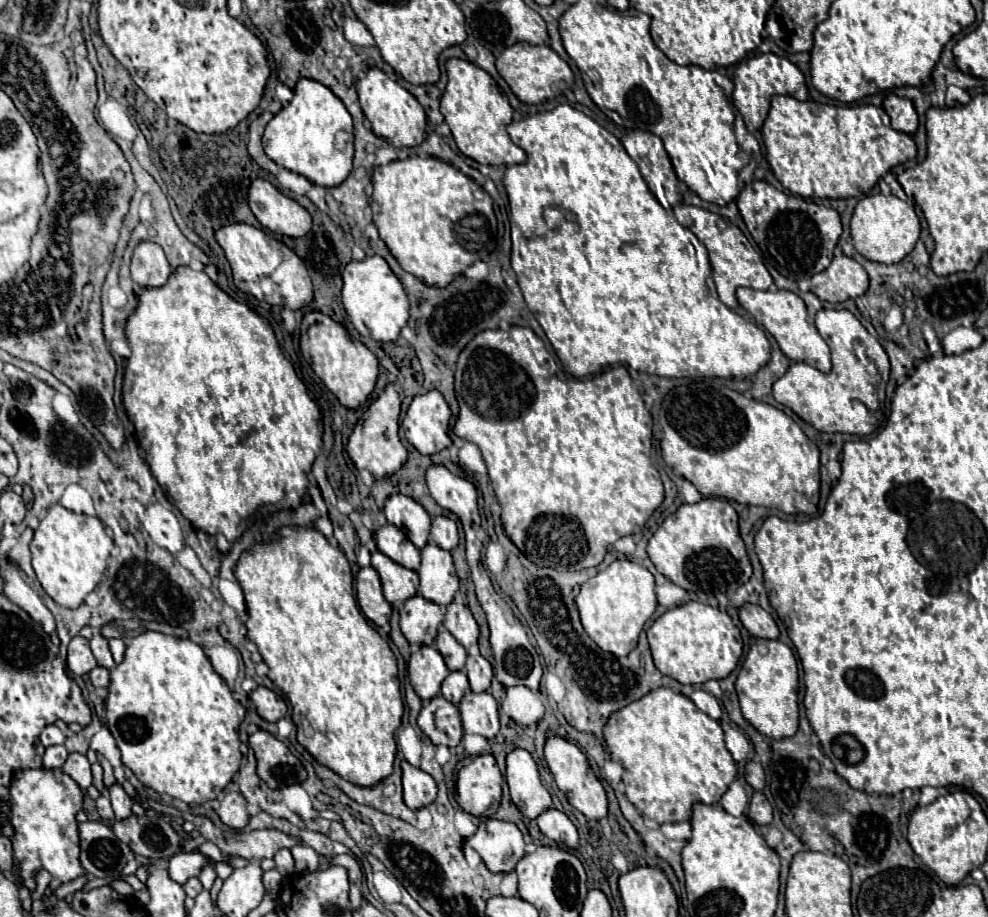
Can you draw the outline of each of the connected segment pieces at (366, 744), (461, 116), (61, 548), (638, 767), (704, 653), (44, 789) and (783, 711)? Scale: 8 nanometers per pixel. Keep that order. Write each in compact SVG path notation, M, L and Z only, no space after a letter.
M281 529L281 539L273 541L269 545L257 545L251 553L243 553L235 567L235 577L245 593L247 601L247 637L257 645L263 661L269 665L269 679L283 691L283 695L289 699L291 709L293 709L293 723L297 725L297 741L325 767L335 771L339 777L371 787L383 781L383 777L389 777L393 773L393 761L397 755L397 745L395 745L395 731L401 725L401 715L403 715L403 699L399 691L399 679L397 679L397 661L387 645L387 641L381 639L381 635L367 623L363 613L357 607L357 601L353 597L353 573L349 567L347 557L343 555L341 549L331 547L329 541L317 531L317 529Z
M449 59L447 77L449 83L441 97L441 113L445 123L451 127L459 151L485 165L525 163L525 151L519 149L507 133L507 123L513 119L513 107L509 105L507 95L499 89L495 79L485 69L465 59Z
M51 505L31 541L33 569L45 593L55 603L63 607L79 607L101 581L111 549L113 539L105 533L105 527L97 517L77 515L63 505Z
M667 687L653 689L647 693L647 697L633 701L631 705L619 709L619 713L613 713L603 729L603 735L611 759L621 763L625 769L623 783L629 801L641 815L657 821L659 825L689 821L695 803L715 805L737 775L735 761L723 741L723 729L719 721L699 711L689 697L677 695Z
M689 601L663 613L649 627L647 639L653 651L655 667L663 675L689 685L703 685L709 679L725 679L739 665L743 655L741 633L733 619L725 611L699 601Z
M47 767L15 771L3 801L9 805L9 823L15 829L11 837L15 875L23 887L33 893L37 887L35 873L45 869L53 875L53 881L45 891L45 899L49 899L59 885L69 883L85 873L79 861L79 823L75 819L83 809L83 791L67 773Z
M757 639L757 643L747 653L735 681L743 717L759 733L767 737L773 737L773 739L793 737L799 729L797 687L799 687L799 671L797 671L797 659L793 651L779 639L775 641Z

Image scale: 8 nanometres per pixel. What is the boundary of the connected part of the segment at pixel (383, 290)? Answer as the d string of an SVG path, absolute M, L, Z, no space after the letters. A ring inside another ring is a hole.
M379 255L367 257L363 261L349 261L343 271L343 305L349 315L349 321L363 335L363 327L369 329L371 337L377 341L395 341L399 337L401 327L409 319L409 299L407 293L397 279L397 275L389 269L387 261Z

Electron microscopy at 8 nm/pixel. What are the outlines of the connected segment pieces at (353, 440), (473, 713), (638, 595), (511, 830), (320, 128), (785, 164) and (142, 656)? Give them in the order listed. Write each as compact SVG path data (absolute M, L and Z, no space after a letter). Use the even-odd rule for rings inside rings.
M387 383L383 391L377 395L375 401L371 401L369 409L363 413L363 417L357 421L357 425L351 431L347 453L357 469L367 469L375 477L387 477L395 473L407 459L407 449L403 447L399 439L399 393L393 383Z
M469 689L459 703L459 713L463 719L465 733L477 733L487 739L493 739L497 735L499 711L497 701L491 693L473 693Z
M613 561L607 569L581 585L581 593L575 599L581 615L581 623L595 643L613 655L629 655L637 647L637 639L643 625L657 609L655 577L633 561Z
M495 817L481 821L475 835L467 839L467 845L473 847L495 873L513 871L517 861L525 855L525 841L519 827Z
M301 77L295 85L295 97L267 123L263 149L277 165L305 175L311 183L335 187L343 183L351 171L353 119L329 87L315 79ZM337 133L347 133L347 139L339 139L343 143L337 143Z
M775 95L761 131L775 177L801 197L859 199L859 191L869 193L891 167L917 155L911 135L895 131L889 115L873 105L823 105Z
M157 631L133 637L123 663L111 671L105 711L107 727L121 749L121 761L143 785L159 793L167 793L189 805L199 805L217 799L239 771L239 725L245 717L245 709L233 699L225 679L215 673L203 647L191 639L177 639Z

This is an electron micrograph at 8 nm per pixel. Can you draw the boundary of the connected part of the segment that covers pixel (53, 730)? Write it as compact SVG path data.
M47 725L43 729L43 733L41 733L41 743L45 747L49 747L49 745L61 745L63 741L65 741L65 735L55 725Z

